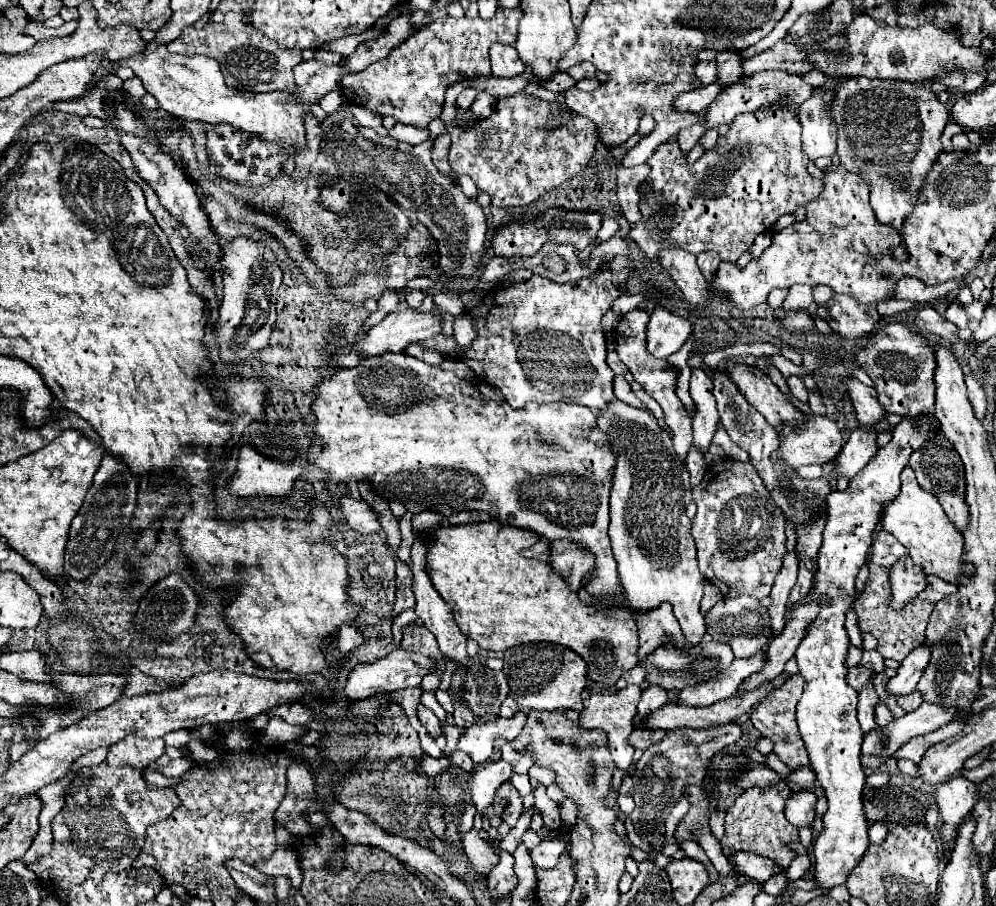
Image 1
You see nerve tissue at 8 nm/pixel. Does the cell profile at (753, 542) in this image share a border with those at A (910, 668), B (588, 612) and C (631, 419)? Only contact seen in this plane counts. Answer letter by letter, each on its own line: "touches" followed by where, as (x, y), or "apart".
A: apart
B: apart
C: touches (696, 553)

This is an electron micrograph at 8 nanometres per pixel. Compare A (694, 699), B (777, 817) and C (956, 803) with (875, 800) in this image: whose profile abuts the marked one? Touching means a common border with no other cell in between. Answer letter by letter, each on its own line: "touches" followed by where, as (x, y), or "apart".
A: apart
B: apart
C: touches (933, 797)

